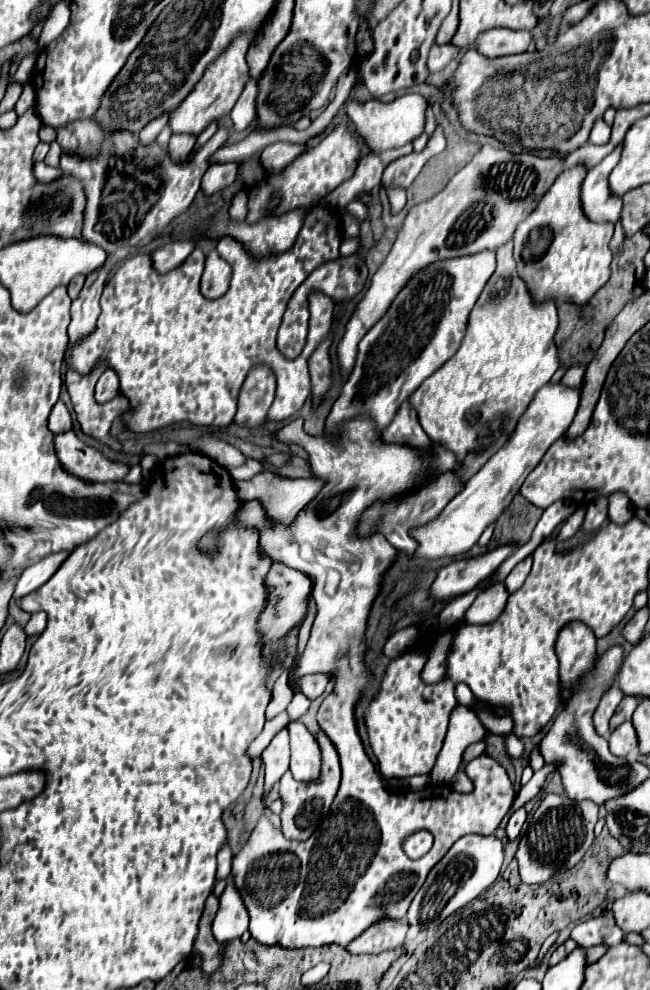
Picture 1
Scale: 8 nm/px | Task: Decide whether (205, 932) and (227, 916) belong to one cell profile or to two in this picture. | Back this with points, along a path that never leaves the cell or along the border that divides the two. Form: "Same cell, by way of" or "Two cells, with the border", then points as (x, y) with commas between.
Two cells, with the border (220, 899), (219, 911), (217, 912), (215, 919), (213, 920), (212, 929), (215, 940), (217, 940), (217, 942), (220, 943), (226, 943)

